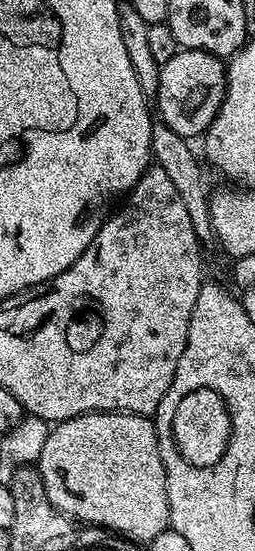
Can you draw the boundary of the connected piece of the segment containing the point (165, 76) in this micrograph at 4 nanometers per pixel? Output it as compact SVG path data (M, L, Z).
M185 49L178 50L167 63L161 64L156 105L157 114L168 129L189 141L194 139L193 135L205 136L226 96L226 69L227 64L217 55Z

